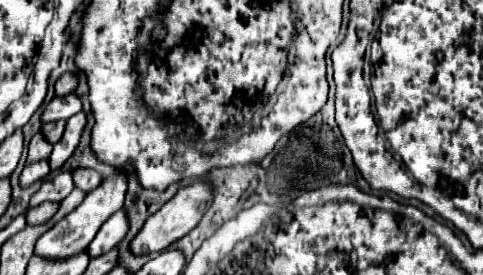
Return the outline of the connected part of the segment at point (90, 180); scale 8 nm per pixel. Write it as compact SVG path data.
M74 169L72 171L72 179L74 179L74 187L84 191L84 193L90 193L92 189L96 189L102 181L102 177L96 173L96 171L90 171L90 169Z

